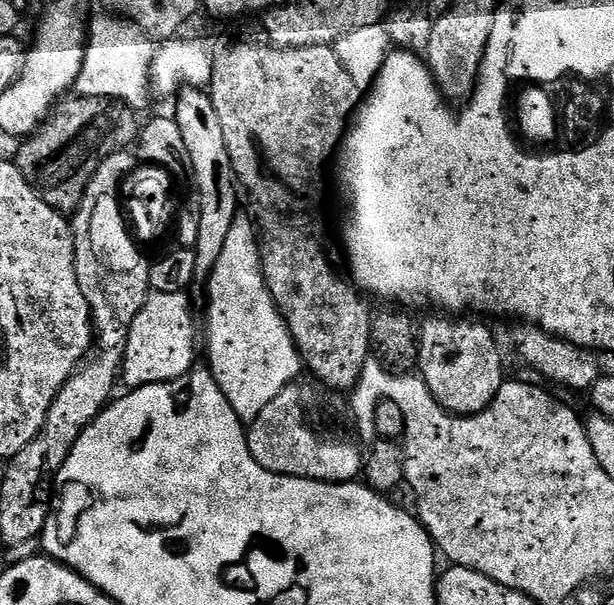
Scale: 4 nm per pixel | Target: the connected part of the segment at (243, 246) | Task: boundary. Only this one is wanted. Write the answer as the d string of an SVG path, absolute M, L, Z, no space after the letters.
M237 213L234 224L230 228L230 236L228 243L222 248L222 256L218 256L218 264L212 269L211 274L206 279L208 285L208 362L207 365L212 371L214 380L218 380L218 388L222 388L222 392L226 396L226 400L230 400L230 408L234 408L234 412L238 412L238 416L244 419L245 423L251 424L256 419L258 412L262 412L262 408L266 408L266 404L270 404L270 400L274 400L274 396L278 396L278 392L282 392L288 386L293 385L297 381L300 370L302 374L302 359L298 348L294 344L294 340L288 331L288 325L284 322L284 317L280 315L280 309L274 304L274 300L268 291L268 285L264 279L264 273L260 267L260 243L258 241L258 231L254 225L253 219L247 213Z

